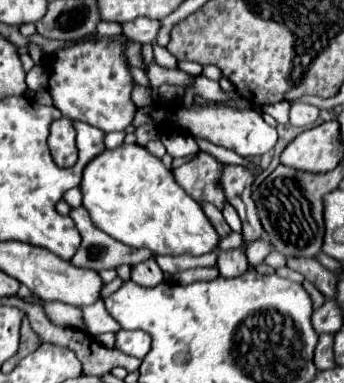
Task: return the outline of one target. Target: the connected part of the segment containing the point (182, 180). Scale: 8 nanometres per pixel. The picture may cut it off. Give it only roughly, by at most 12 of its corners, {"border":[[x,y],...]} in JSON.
{"border":[[206,152],[172,170],[200,204],[224,208],[222,164]]}

